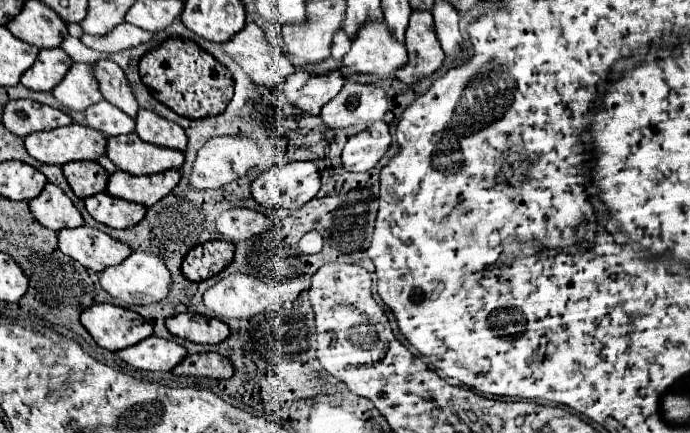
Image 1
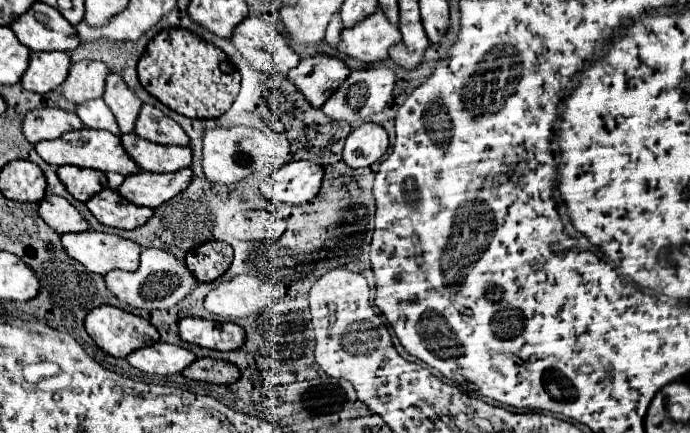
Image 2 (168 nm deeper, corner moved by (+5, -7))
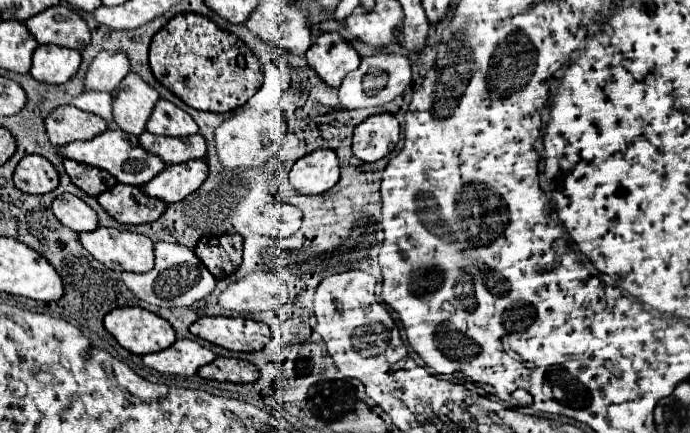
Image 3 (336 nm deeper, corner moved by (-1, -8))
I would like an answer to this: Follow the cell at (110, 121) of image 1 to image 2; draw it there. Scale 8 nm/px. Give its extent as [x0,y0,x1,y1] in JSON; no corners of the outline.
[75,98,121,134]

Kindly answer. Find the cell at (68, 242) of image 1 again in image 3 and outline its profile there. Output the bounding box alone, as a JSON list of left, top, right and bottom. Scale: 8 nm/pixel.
[79,227,153,273]

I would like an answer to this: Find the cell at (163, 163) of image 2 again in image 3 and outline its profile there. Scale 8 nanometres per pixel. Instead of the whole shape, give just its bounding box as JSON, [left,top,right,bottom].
[139,131,207,165]

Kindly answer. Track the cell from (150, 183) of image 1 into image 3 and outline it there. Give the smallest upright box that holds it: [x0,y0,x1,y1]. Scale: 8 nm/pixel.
[141,159,207,203]

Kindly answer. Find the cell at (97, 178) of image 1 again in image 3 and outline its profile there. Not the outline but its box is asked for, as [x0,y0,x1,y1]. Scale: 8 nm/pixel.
[63,159,117,197]

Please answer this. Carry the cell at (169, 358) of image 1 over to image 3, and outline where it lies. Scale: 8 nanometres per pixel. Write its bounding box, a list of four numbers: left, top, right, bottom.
[143,339,215,375]

